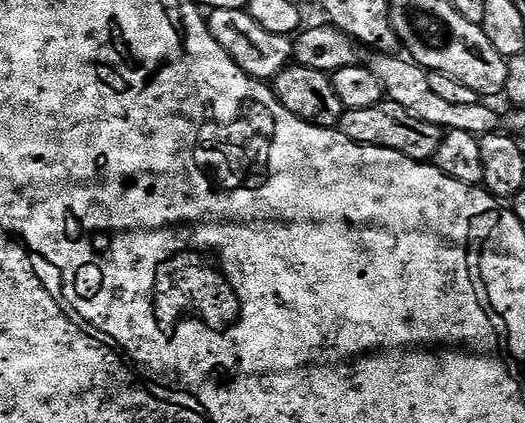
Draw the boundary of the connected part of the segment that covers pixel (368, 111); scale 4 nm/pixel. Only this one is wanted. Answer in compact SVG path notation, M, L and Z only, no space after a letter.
M384 100L373 104L373 108L353 108L344 110L339 121L338 131L349 140L362 146L376 146L393 152L401 152L414 162L430 163L437 148L443 143L444 131L437 124L428 124L426 120L417 120L401 104Z

